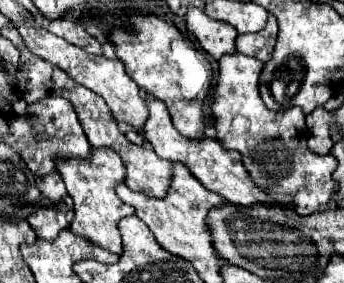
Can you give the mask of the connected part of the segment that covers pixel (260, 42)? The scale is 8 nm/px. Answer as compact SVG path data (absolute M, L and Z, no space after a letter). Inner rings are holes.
M269 16L269 22L263 30L237 36L237 52L255 56L255 58L267 62L275 48L275 40L277 40L277 20L275 20L275 16Z

